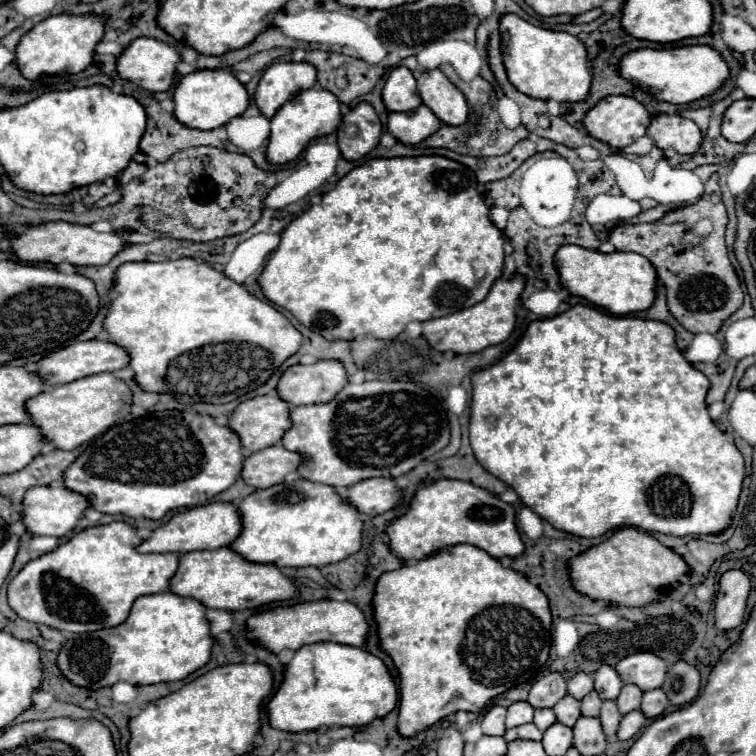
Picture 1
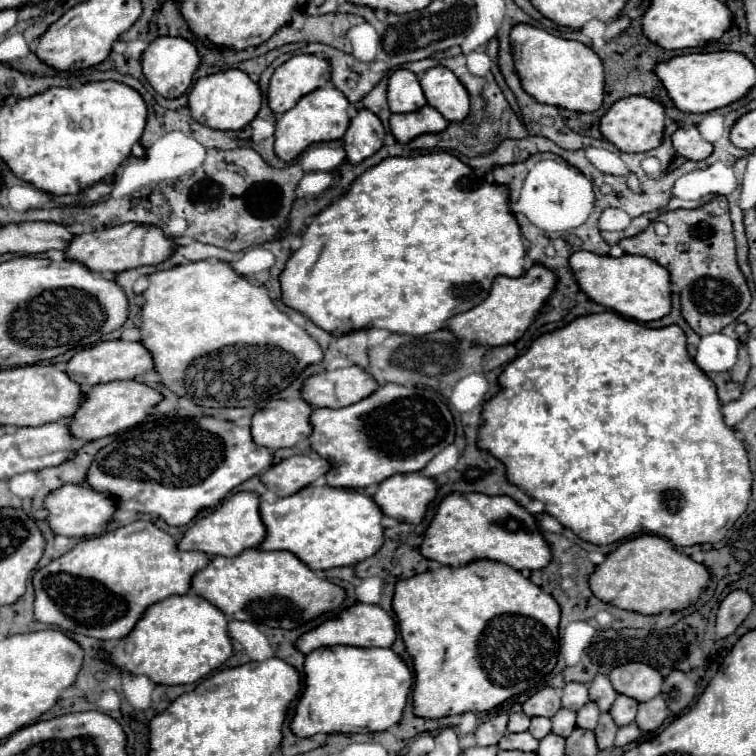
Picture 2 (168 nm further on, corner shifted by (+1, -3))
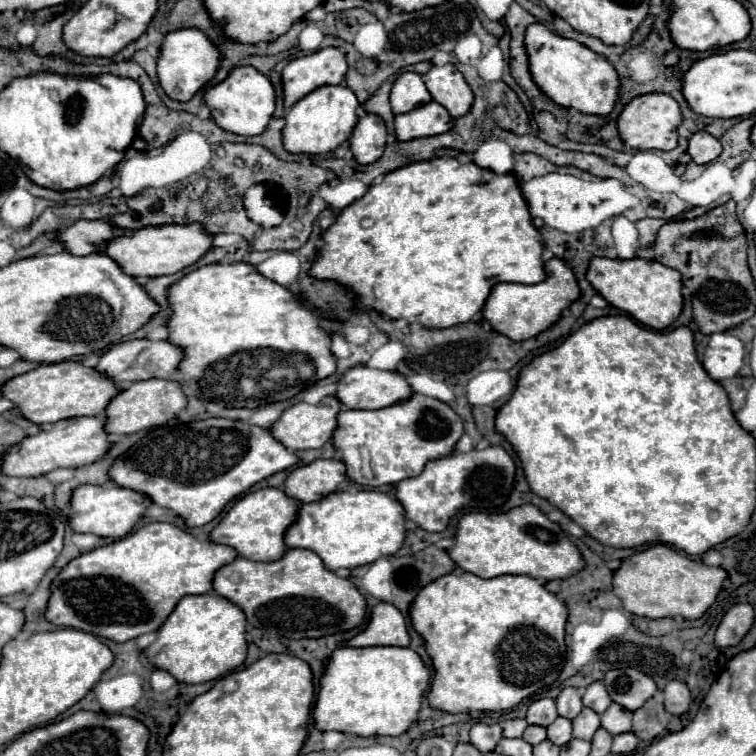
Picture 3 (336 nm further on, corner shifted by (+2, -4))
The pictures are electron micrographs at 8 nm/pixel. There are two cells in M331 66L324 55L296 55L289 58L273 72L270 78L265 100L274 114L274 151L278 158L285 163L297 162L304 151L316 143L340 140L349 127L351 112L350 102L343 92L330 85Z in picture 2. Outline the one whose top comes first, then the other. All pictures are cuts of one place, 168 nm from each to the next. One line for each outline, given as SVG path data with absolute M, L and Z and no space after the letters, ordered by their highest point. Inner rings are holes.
M296 55L273 72L265 100L274 115L293 108L303 96L330 87L331 66L324 55Z
M330 85L330 87L309 92L306 96L301 97L295 106L287 112L274 115L274 151L277 157L290 164L297 162L300 155L311 145L342 139L349 127L351 117L351 112L347 114L347 108L350 109L351 105L343 92Z

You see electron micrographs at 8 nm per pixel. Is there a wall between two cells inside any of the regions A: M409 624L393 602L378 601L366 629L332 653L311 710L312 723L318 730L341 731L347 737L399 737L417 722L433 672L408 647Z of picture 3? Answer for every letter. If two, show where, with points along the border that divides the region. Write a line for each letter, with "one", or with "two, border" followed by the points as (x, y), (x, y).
A: two, border (347, 646), (396, 645), (407, 647)

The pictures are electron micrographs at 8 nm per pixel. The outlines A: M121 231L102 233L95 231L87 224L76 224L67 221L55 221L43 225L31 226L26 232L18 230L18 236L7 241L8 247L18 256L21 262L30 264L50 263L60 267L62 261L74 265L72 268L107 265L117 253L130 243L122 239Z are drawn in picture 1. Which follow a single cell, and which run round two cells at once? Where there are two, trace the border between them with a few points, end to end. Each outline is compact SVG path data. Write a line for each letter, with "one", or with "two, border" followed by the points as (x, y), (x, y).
A: one

